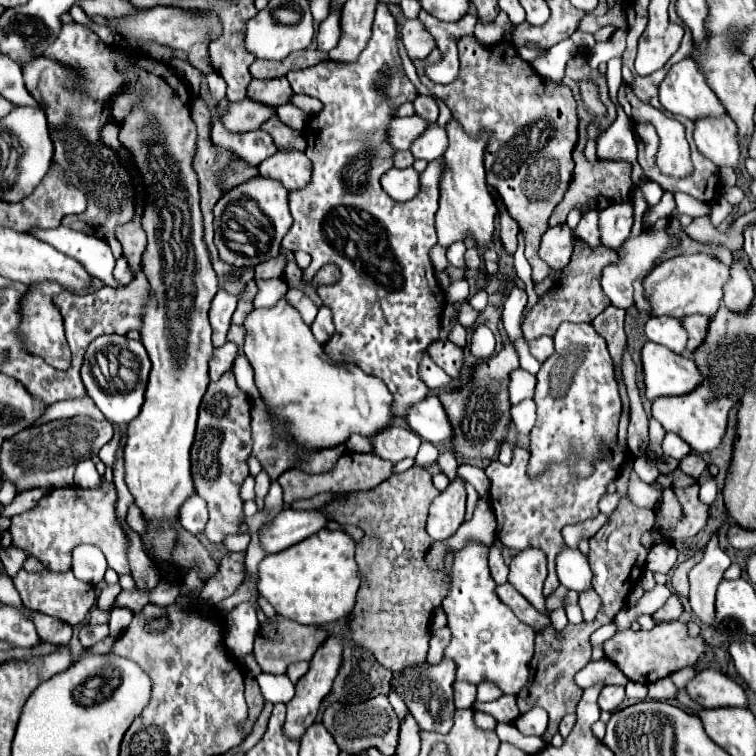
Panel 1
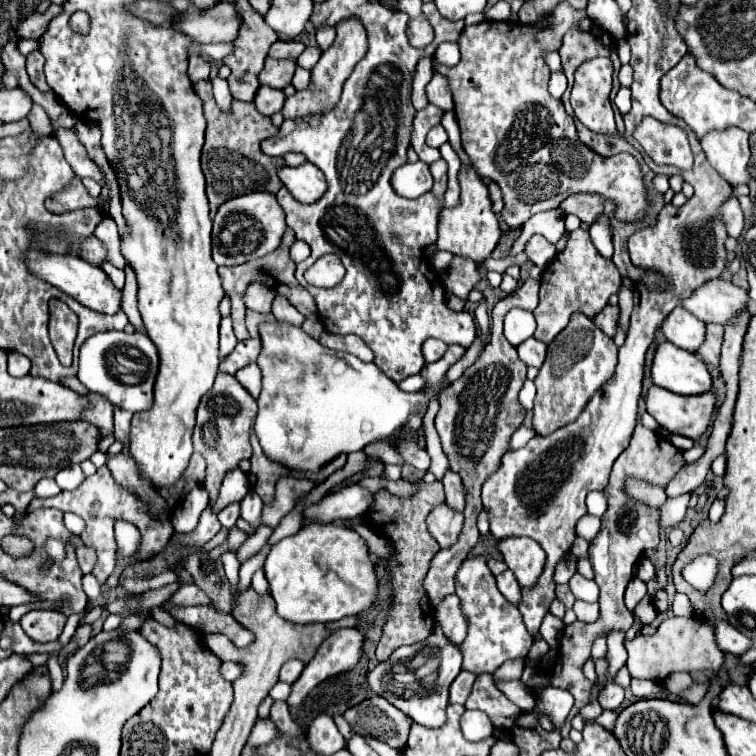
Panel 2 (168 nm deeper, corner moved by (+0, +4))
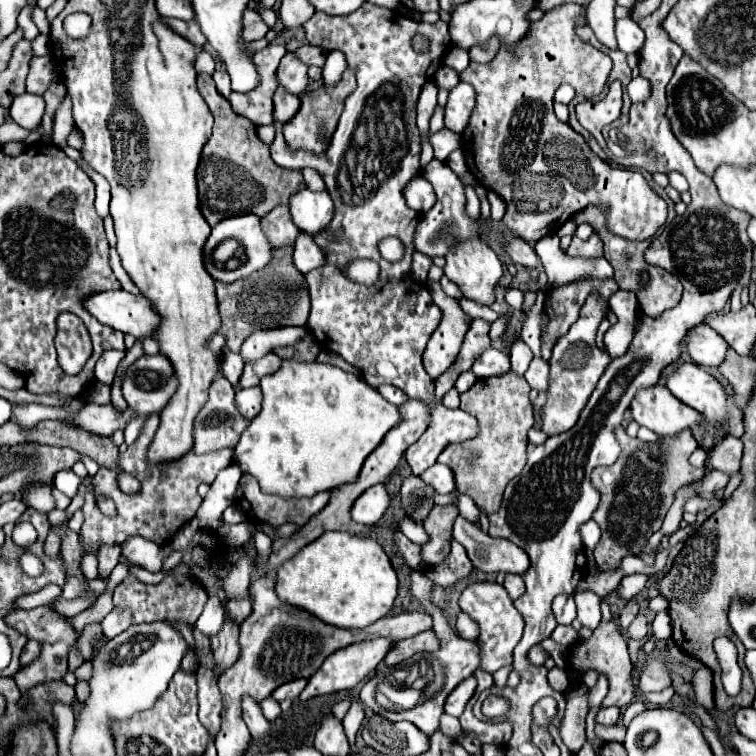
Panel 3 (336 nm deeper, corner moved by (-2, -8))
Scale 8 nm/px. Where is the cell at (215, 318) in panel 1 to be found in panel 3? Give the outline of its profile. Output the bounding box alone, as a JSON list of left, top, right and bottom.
[221,346,243,390]

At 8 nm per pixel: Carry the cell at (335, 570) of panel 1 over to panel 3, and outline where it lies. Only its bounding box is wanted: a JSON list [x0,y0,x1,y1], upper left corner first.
[275,532,397,628]

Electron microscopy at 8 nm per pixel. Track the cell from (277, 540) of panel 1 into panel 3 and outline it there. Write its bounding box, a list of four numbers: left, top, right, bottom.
[351,484,389,524]

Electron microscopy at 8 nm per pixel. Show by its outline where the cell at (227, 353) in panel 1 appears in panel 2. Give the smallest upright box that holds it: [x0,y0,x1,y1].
[219,338,261,374]

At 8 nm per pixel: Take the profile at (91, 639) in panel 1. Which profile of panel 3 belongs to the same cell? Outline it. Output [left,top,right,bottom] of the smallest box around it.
[101,608,131,638]

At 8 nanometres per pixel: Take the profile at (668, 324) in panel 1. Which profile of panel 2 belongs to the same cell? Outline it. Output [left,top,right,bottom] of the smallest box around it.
[661,308,705,354]

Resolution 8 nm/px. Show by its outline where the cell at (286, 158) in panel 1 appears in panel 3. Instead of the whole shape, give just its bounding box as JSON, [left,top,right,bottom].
[289,188,333,234]

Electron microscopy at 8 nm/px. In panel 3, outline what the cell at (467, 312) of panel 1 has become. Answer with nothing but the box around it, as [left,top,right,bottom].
[441,276,463,300]

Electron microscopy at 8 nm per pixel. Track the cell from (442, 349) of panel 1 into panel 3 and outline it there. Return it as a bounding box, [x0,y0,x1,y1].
[423,282,471,380]

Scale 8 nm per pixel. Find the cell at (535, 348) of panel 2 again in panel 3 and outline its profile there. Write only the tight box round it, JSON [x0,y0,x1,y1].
[525,358,549,390]

